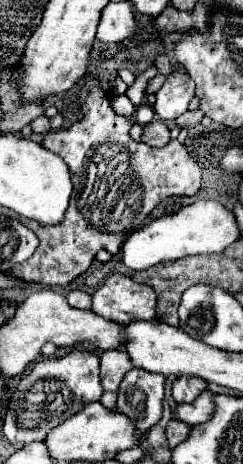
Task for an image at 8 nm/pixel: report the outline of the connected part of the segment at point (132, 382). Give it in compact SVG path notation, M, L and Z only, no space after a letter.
M132 369L120 383L116 411L128 415L136 429L146 435L162 419L164 375Z

